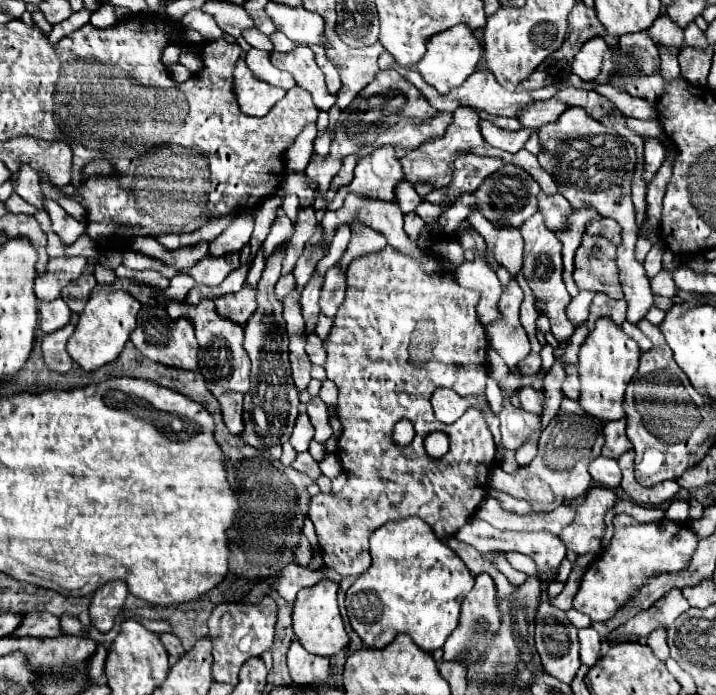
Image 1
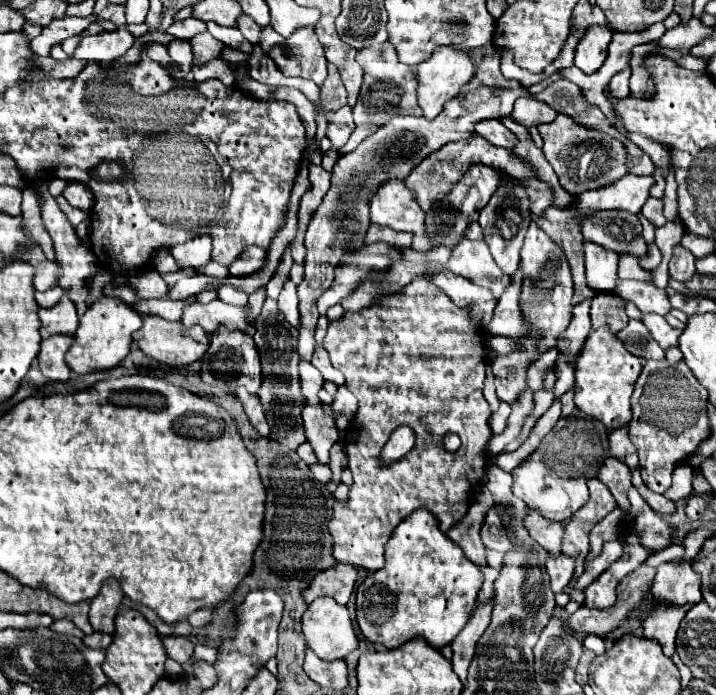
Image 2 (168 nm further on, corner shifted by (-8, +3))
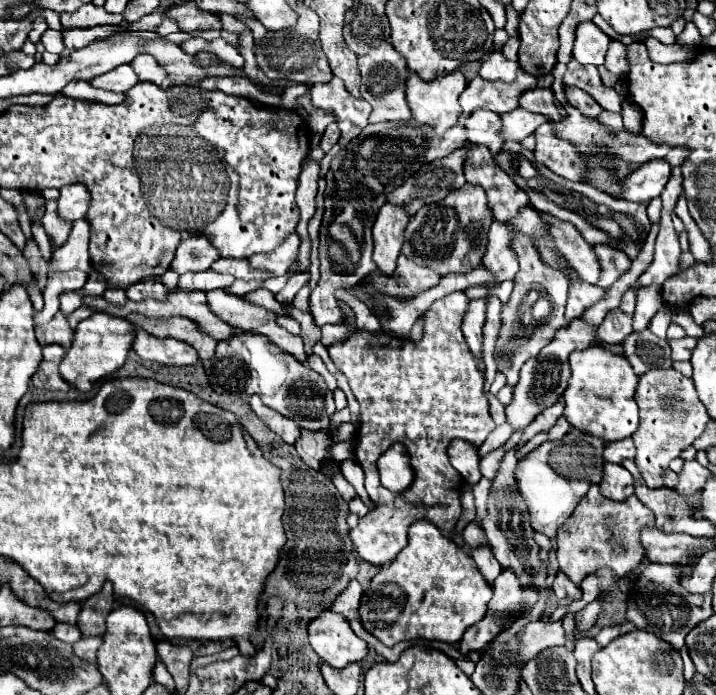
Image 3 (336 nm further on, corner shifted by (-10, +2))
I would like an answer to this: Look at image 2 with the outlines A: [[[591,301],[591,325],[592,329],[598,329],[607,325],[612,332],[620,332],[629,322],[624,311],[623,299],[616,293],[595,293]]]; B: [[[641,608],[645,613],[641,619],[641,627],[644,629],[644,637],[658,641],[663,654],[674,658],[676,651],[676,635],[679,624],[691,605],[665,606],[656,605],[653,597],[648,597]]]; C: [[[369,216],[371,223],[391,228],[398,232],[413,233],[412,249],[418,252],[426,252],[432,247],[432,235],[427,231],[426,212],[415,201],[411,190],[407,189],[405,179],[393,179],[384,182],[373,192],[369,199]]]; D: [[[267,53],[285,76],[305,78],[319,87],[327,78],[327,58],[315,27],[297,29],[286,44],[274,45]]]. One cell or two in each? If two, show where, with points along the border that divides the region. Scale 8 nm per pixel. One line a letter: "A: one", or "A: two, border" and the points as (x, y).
A: one
B: one
C: one
D: one

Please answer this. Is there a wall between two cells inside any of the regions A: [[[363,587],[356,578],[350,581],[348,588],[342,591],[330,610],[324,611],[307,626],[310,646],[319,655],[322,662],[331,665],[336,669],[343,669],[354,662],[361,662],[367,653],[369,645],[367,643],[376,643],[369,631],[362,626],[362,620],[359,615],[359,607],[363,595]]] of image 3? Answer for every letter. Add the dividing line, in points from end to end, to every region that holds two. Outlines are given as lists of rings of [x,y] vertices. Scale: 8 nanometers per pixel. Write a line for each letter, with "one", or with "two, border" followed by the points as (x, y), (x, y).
A: two, border (330, 610), (339, 612), (351, 628), (367, 642)

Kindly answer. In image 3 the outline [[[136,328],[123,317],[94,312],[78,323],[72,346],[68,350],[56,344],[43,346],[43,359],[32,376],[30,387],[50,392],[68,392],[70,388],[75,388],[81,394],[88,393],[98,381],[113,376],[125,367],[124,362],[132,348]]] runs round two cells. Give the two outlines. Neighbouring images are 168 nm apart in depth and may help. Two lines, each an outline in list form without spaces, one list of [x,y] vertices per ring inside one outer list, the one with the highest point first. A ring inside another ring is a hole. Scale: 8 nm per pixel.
[[[94,312],[80,321],[75,328],[72,346],[66,350],[59,366],[59,372],[71,388],[85,394],[106,376],[113,376],[125,367],[126,355],[132,348],[136,328],[127,319],[104,312]]]
[[[45,345],[42,349],[43,359],[36,374],[32,376],[30,387],[50,392],[68,392],[71,385],[62,379],[59,366],[66,353],[60,345]]]

